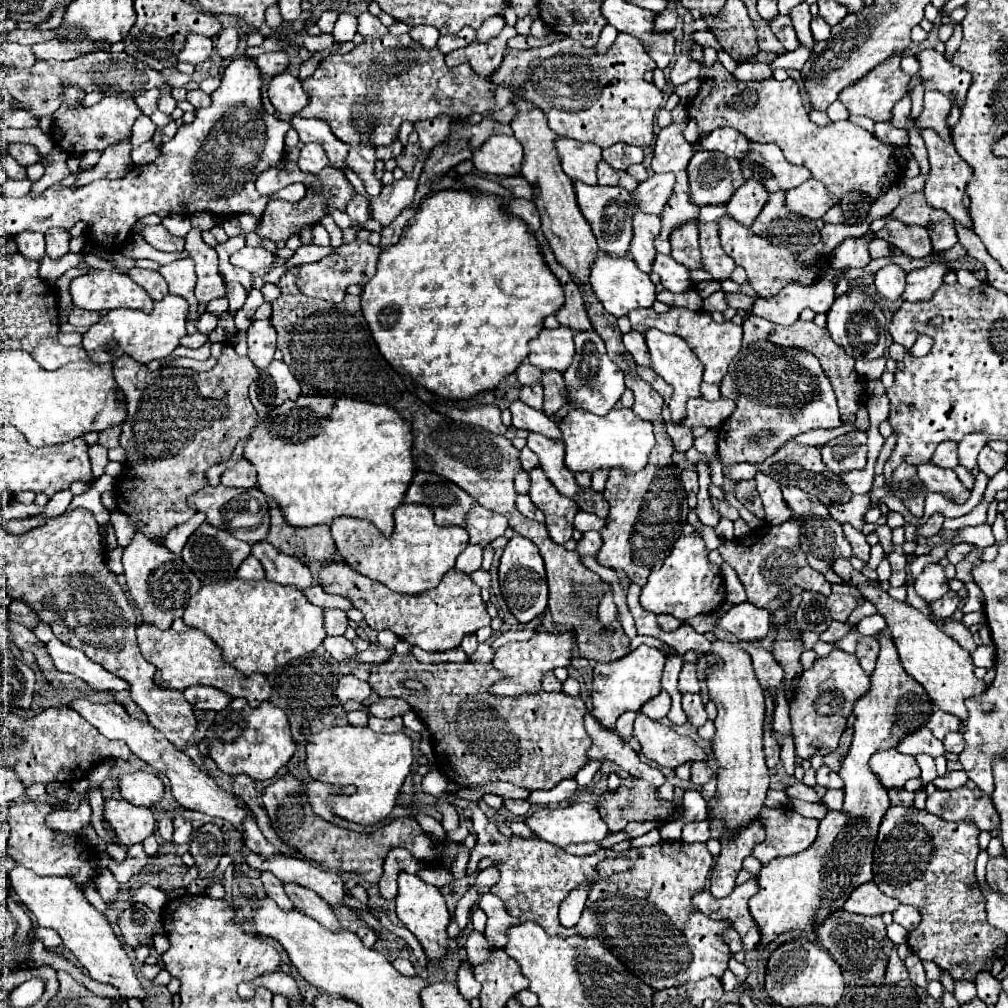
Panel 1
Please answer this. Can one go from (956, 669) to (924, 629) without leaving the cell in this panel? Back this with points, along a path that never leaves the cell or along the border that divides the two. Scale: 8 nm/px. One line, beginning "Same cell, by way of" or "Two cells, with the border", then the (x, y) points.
Same cell, by way of (952, 663)

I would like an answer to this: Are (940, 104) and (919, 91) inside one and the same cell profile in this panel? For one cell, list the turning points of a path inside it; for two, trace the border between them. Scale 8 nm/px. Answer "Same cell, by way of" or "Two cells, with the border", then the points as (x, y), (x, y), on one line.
Two cells, with the border (916, 120), (918, 118), (918, 115), (922, 113), (922, 107), (924, 107), (924, 95), (926, 94), (926, 90)

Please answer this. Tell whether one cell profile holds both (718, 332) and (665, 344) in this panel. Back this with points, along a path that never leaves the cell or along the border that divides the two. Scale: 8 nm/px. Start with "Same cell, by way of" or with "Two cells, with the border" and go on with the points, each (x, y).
Two cells, with the border (644, 334), (648, 329), (656, 328), (664, 333), (676, 334), (678, 337), (682, 337), (704, 366), (703, 382)

